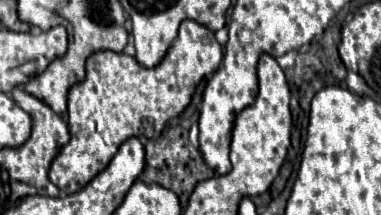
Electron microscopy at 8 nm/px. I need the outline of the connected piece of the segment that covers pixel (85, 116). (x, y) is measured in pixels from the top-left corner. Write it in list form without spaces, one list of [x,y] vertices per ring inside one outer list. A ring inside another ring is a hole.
[[[194,20],[180,24],[178,36],[172,42],[164,60],[154,68],[144,68],[128,54],[96,52],[86,62],[86,80],[76,84],[68,94],[68,128],[70,142],[54,158],[50,180],[64,194],[82,190],[96,174],[100,174],[120,144],[128,138],[156,138],[170,118],[180,116],[190,104],[196,86],[212,76],[222,62],[222,46],[214,34]]]

